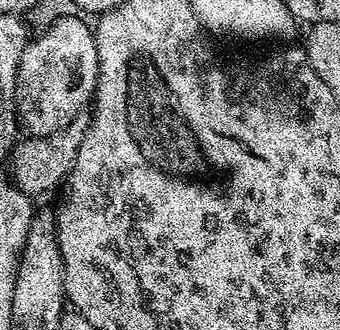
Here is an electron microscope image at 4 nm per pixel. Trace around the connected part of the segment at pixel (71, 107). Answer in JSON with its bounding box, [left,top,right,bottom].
[17,16,97,136]

